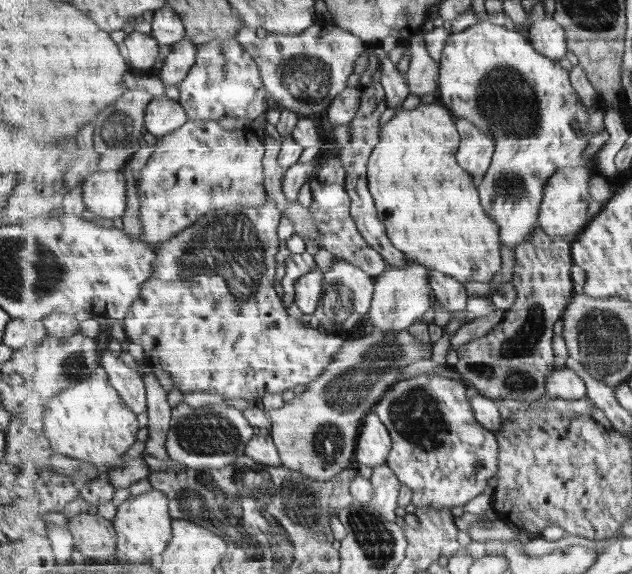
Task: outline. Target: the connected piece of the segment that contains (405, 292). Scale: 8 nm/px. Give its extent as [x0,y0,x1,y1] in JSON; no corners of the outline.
[367,259,434,332]

